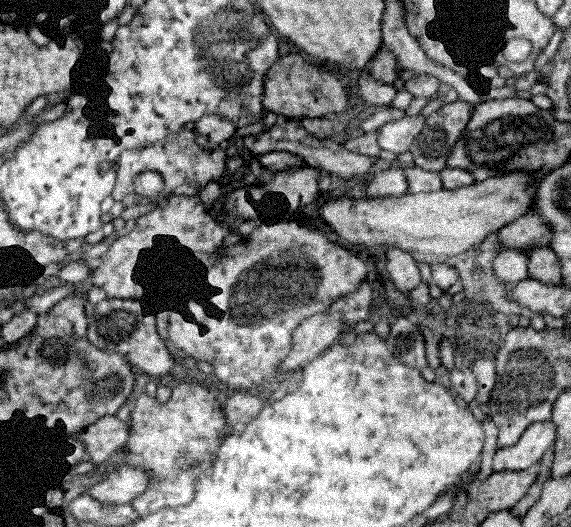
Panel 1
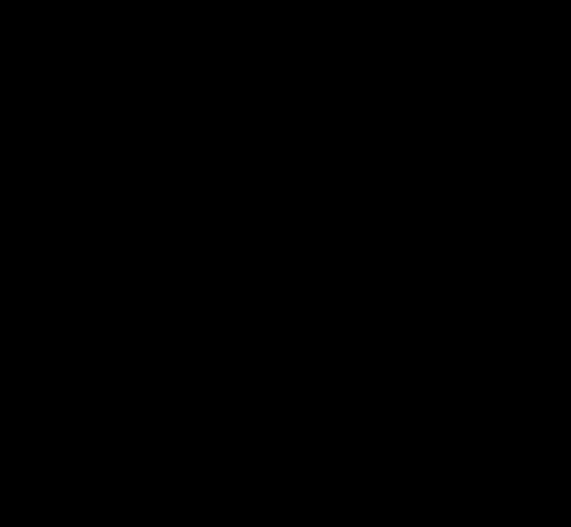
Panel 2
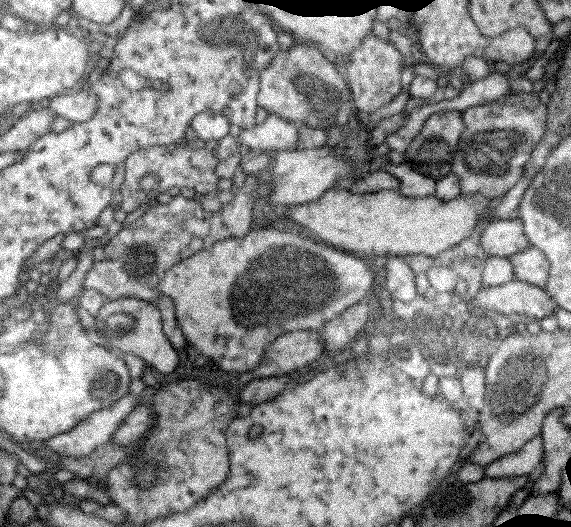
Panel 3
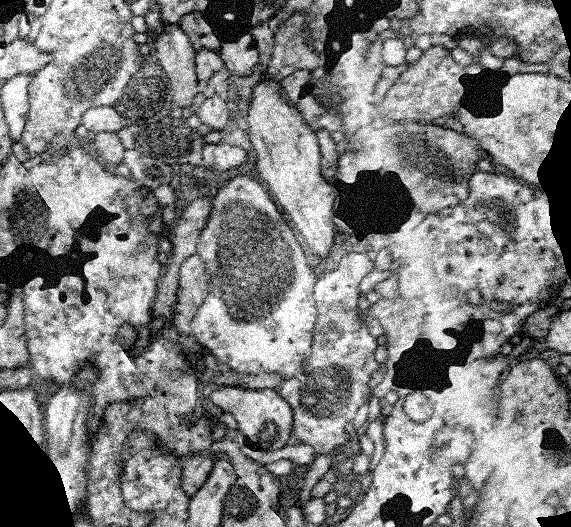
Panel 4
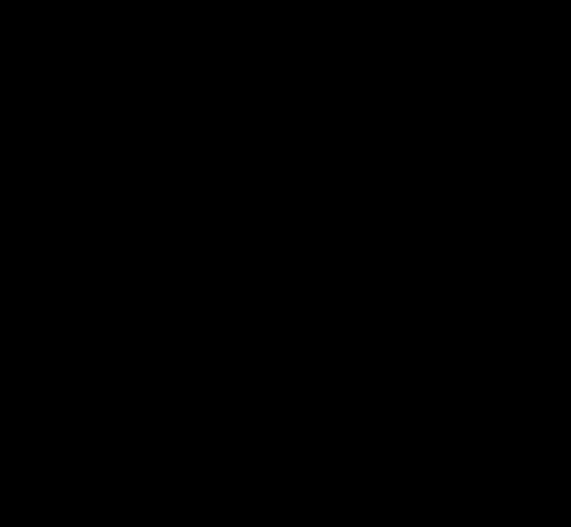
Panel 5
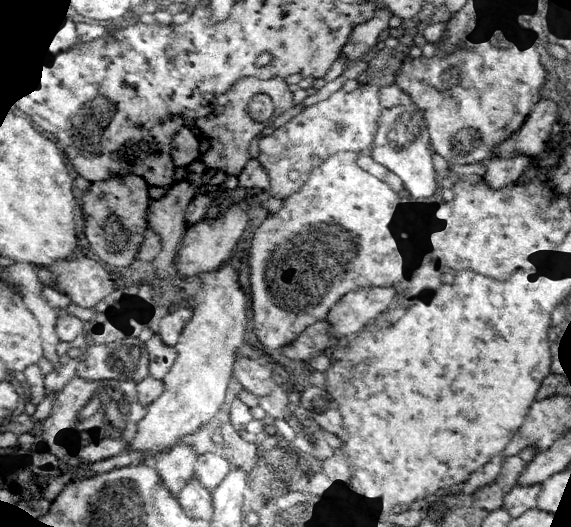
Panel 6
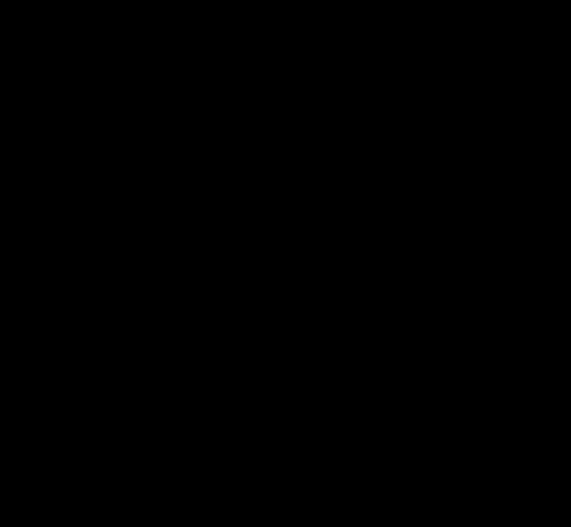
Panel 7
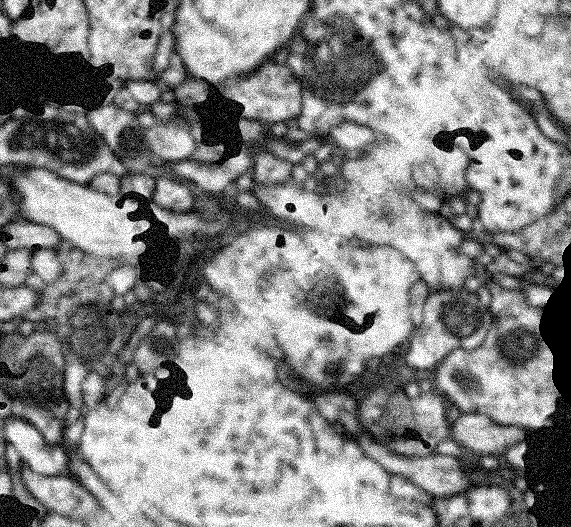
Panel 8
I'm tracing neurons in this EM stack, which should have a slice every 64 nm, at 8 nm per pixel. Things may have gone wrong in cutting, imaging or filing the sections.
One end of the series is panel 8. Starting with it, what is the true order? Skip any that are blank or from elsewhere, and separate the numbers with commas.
8, 1, 6, 3, 4

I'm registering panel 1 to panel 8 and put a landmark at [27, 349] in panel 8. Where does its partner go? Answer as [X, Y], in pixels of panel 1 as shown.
[538, 342]

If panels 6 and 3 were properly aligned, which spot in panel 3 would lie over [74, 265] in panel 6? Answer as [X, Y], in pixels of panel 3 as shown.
[363, 67]

